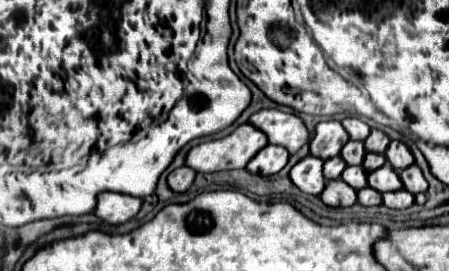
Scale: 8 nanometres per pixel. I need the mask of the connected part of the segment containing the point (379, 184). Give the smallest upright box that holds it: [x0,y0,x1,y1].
[367,162,403,194]

